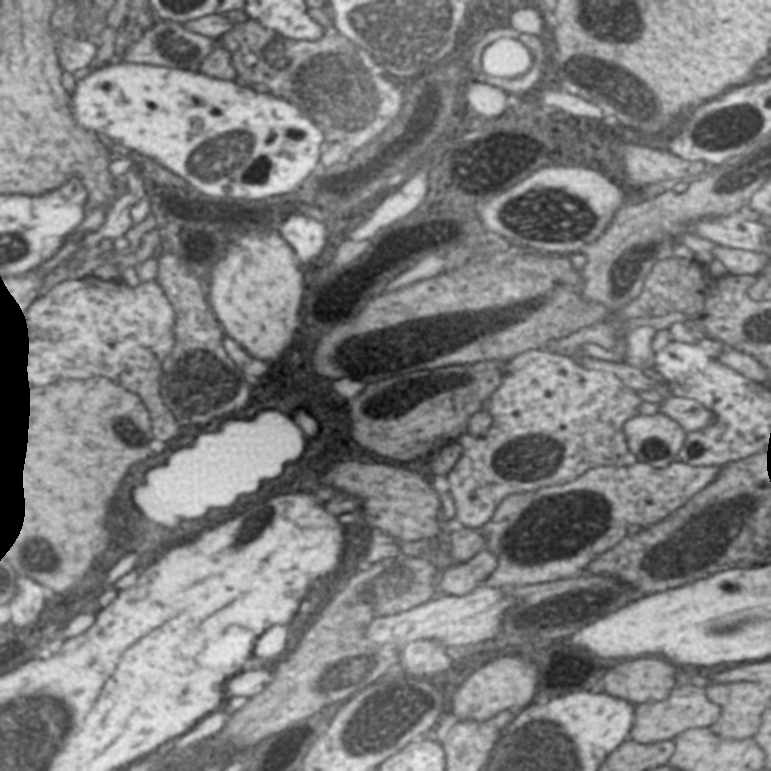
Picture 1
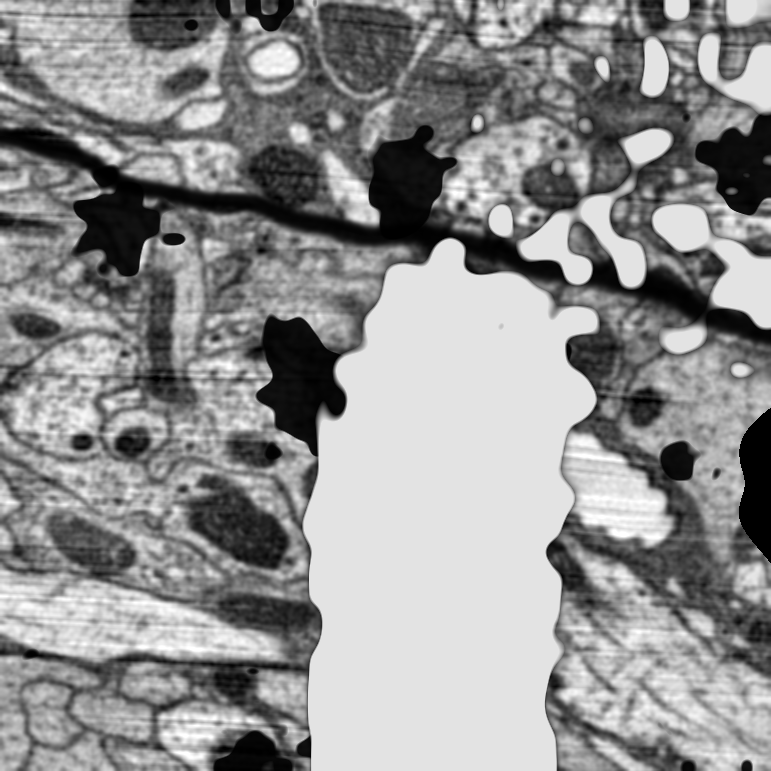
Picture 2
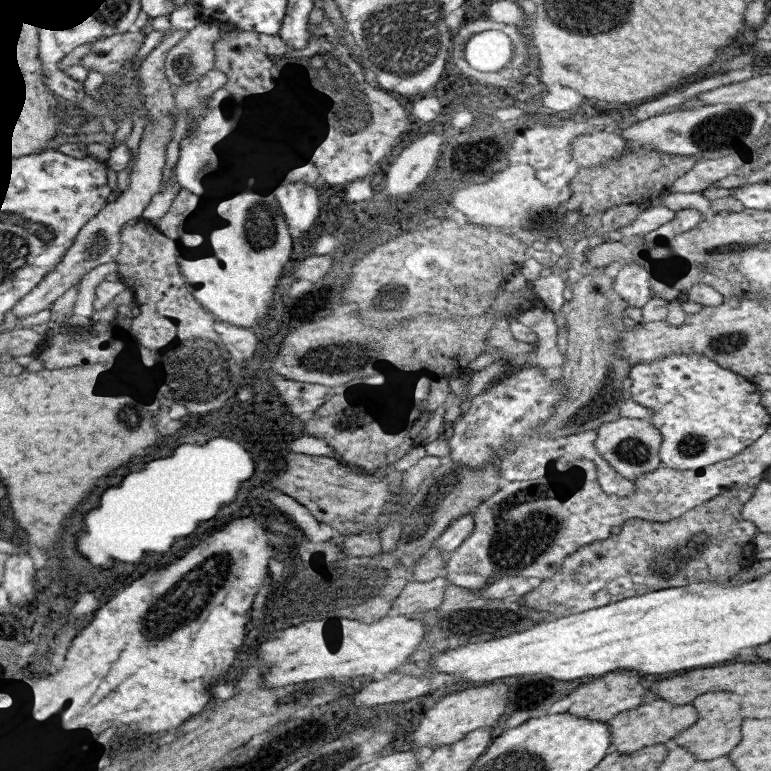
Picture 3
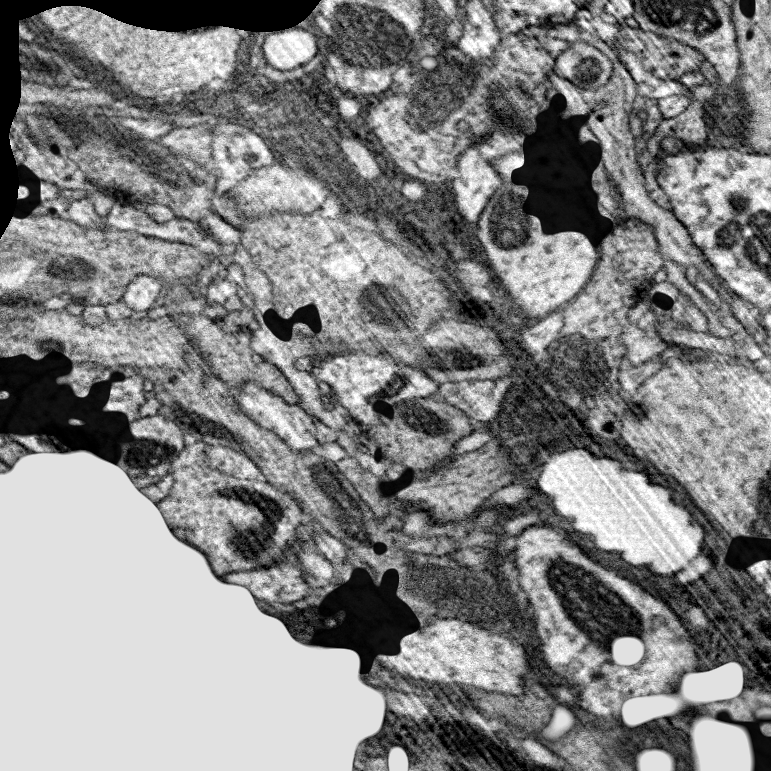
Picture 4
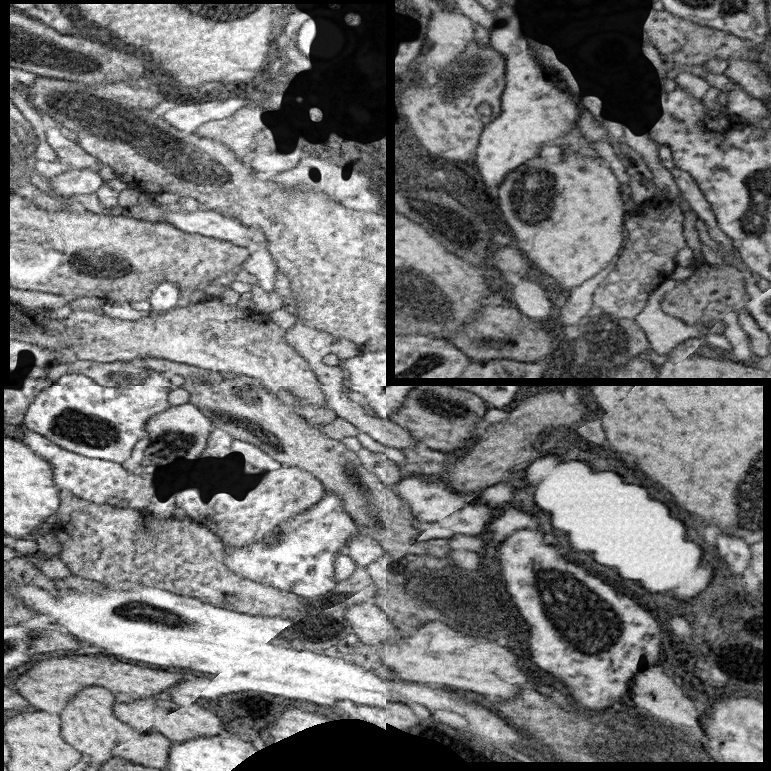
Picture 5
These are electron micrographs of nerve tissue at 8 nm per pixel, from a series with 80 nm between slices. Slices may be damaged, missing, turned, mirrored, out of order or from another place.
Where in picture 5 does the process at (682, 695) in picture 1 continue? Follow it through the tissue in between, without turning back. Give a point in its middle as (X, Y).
(140, 742)

